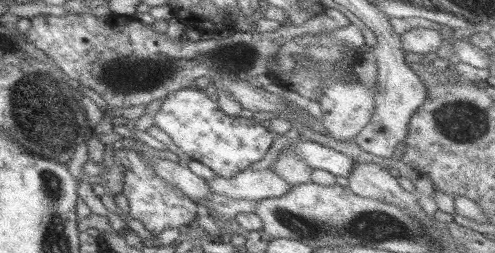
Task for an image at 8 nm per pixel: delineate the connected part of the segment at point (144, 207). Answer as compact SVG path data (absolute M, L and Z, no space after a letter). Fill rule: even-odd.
M127 148L115 149L112 158L114 165L121 166L124 175L123 191L130 207L130 216L142 222L152 235L158 236L167 228L185 230L191 220L198 215L199 206L189 199L179 188L162 180L154 171L143 162L140 154Z

